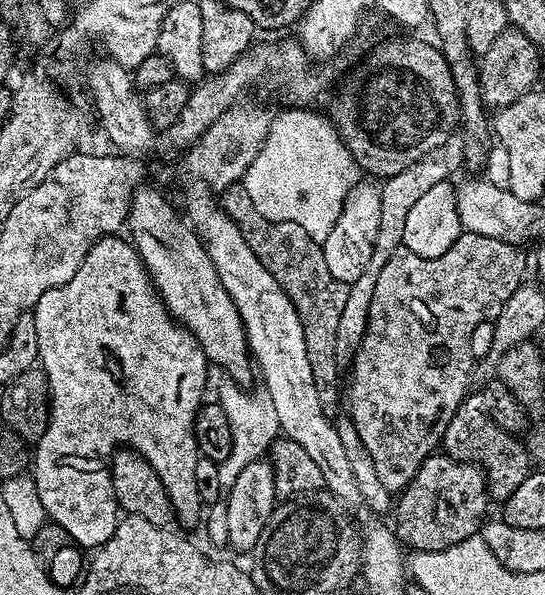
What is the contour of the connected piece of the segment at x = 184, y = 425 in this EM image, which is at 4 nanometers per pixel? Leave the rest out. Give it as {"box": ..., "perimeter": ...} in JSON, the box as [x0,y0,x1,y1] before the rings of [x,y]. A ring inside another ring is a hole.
{"box":[31,235,211,549],"perimeter":[[[107,235],[94,245],[87,257],[83,257],[83,265],[67,281],[67,285],[59,285],[55,289],[47,289],[43,297],[39,297],[36,307],[31,312],[35,321],[35,337],[39,337],[39,353],[37,354],[39,366],[44,371],[49,382],[49,424],[43,433],[43,437],[38,439],[35,450],[31,455],[31,474],[35,485],[39,489],[39,501],[43,501],[43,509],[46,516],[52,522],[58,523],[63,529],[67,529],[70,540],[81,549],[96,549],[103,546],[109,540],[111,532],[115,530],[119,522],[119,508],[117,499],[113,495],[113,477],[111,474],[110,456],[118,449],[128,449],[142,455],[155,469],[159,481],[164,485],[167,497],[173,506],[173,513],[176,522],[182,523],[185,527],[198,526],[203,515],[203,504],[199,497],[199,488],[195,482],[195,465],[199,458],[197,442],[193,436],[193,422],[197,416],[205,395],[205,382],[209,379],[211,364],[206,359],[199,341],[185,327],[182,327],[176,319],[170,315],[165,308],[165,303],[157,294],[148,271],[145,270],[145,262],[141,260],[141,255],[128,238],[117,235]]]}

